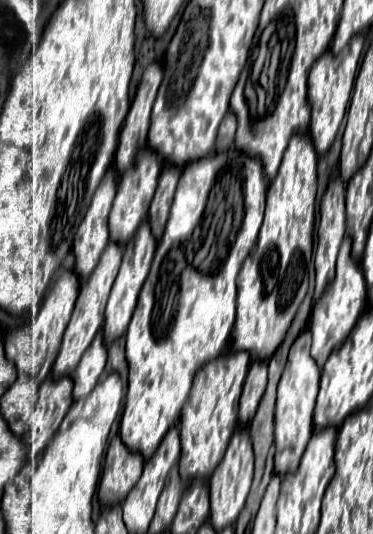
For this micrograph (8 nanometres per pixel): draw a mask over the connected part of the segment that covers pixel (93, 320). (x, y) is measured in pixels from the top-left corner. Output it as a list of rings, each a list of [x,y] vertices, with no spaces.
[[[110,242],[108,248],[104,250],[104,256],[100,256],[100,264],[94,268],[92,276],[80,286],[80,294],[78,294],[78,300],[76,300],[76,306],[74,306],[74,312],[72,312],[72,318],[68,322],[68,328],[64,332],[64,338],[62,338],[62,348],[60,348],[60,354],[54,362],[54,368],[52,368],[52,374],[56,378],[60,376],[70,376],[78,362],[80,362],[80,356],[84,354],[84,350],[90,346],[94,334],[98,332],[98,328],[102,326],[104,322],[104,308],[106,308],[106,300],[108,300],[108,294],[110,294],[110,288],[112,288],[112,282],[118,274],[118,268],[120,268],[120,260],[122,260],[122,246],[116,244],[116,242]]]

